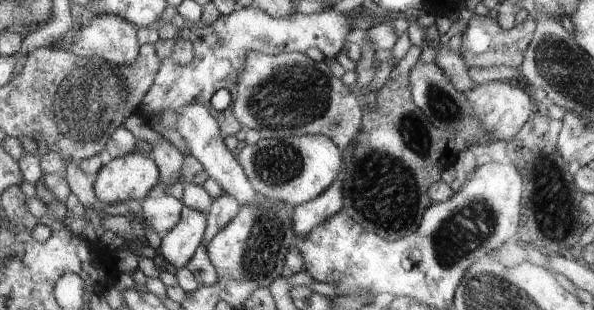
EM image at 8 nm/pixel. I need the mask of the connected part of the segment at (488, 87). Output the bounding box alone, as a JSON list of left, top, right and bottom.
[467,81,536,142]

